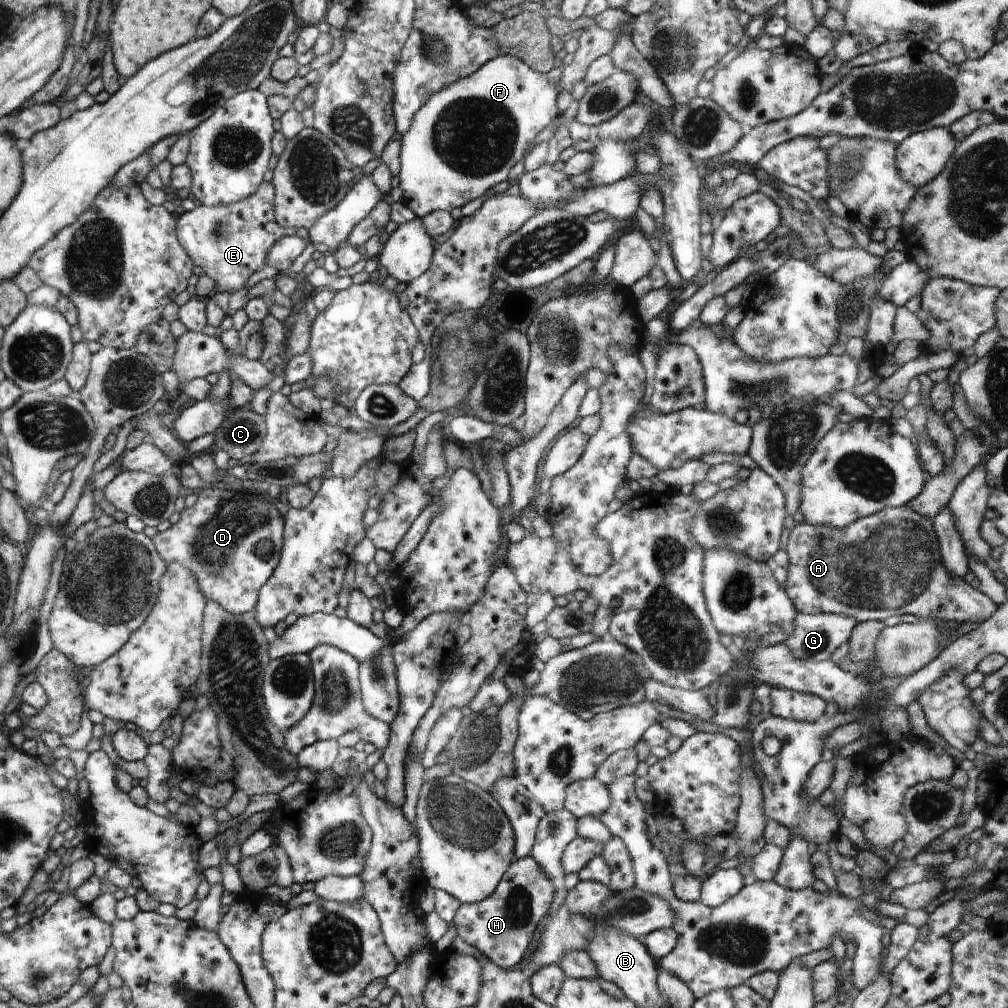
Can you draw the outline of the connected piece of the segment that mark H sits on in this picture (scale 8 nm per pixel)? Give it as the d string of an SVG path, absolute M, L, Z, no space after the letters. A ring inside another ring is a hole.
M531 854L514 859L488 898L460 905L453 920L457 936L478 948L488 961L501 969L512 968L526 957L539 922L549 914L554 895L553 882Z

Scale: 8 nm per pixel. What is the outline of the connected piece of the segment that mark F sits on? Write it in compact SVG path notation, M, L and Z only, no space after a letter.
M596 24L586 27L581 34L574 59L570 65L565 66L558 80L552 80L547 73L540 74L532 70L515 56L497 55L470 76L459 78L450 86L434 93L418 110L410 128L402 136L397 136L401 139L399 187L403 190L403 203L416 217L462 207L474 198L486 197L492 186L508 180L510 168L527 155L526 149L536 135L560 115L558 94L564 90L571 92L574 82L585 77L590 63L609 54L617 35Z

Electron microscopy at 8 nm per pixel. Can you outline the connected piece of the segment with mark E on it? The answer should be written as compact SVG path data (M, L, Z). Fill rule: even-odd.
M266 181L252 197L232 205L210 206L196 203L191 211L184 212L178 217L177 233L182 246L195 264L202 268L204 274L216 282L215 292L220 290L232 293L244 288L250 274L256 270L260 271L260 268L264 266L272 246L282 237L296 235L297 229L283 227L275 218L275 194L276 190L273 183Z

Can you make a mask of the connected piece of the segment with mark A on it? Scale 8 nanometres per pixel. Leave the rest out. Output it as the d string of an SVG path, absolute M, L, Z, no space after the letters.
M890 507L876 514L862 517L846 528L836 529L830 525L795 525L786 544L788 565L785 593L797 612L815 615L832 613L862 621L882 621L889 616L912 614L918 619L957 621L959 623L983 623L996 609L980 589L972 588L966 581L955 579L943 565L937 534L932 521L914 512L910 507Z

